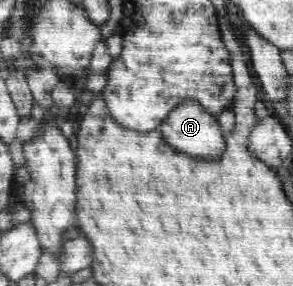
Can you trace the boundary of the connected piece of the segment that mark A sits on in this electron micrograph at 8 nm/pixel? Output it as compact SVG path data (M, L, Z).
M187 100L177 105L168 113L163 123L158 128L165 143L173 149L201 160L216 160L225 149L225 133L221 131L218 118L207 113L201 104Z

